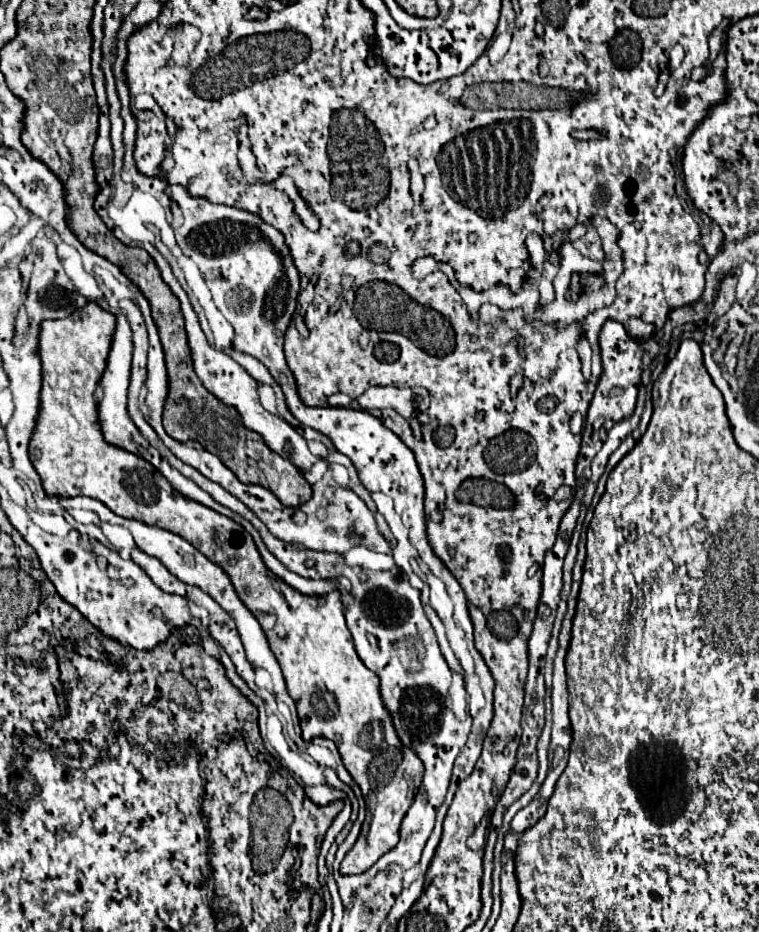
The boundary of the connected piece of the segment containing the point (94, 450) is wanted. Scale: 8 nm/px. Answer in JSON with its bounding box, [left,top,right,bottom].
[30,303,424,875]

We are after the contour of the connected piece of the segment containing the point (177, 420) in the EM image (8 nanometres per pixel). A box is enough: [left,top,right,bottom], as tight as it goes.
[78,233,312,507]

